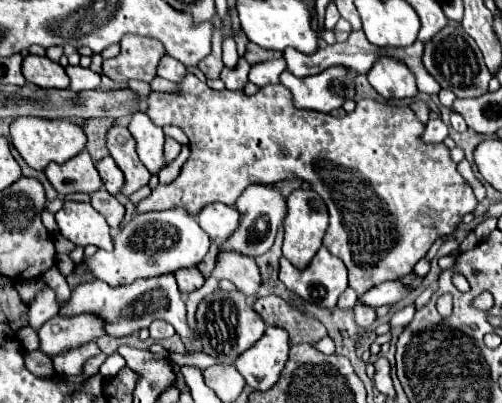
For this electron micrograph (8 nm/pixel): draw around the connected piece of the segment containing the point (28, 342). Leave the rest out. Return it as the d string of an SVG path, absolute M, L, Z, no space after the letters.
M30 326L21 328L17 333L17 337L21 340L23 347L27 351L36 351L39 349L38 335Z

